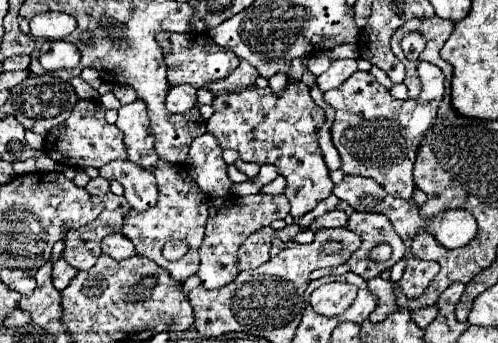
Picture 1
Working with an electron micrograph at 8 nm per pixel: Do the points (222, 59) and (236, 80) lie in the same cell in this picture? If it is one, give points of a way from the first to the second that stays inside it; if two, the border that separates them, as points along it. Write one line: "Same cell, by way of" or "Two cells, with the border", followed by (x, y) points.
Two cells, with the border (204, 87), (204, 84), (208, 82), (221, 80), (228, 76), (232, 70), (235, 70), (240, 65), (240, 59)

